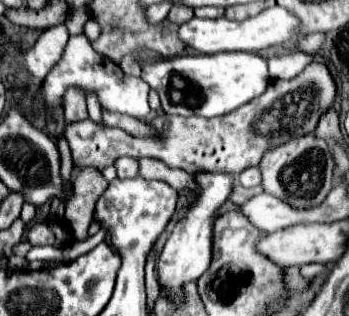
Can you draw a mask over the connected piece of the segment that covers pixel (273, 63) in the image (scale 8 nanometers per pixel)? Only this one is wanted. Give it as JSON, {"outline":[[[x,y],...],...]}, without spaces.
{"outline":[[[291,52],[291,54],[285,54],[285,56],[275,56],[275,58],[269,58],[267,64],[269,64],[269,74],[271,78],[293,78],[297,76],[307,64],[311,64],[315,60],[313,54],[307,54],[307,52]]]}

